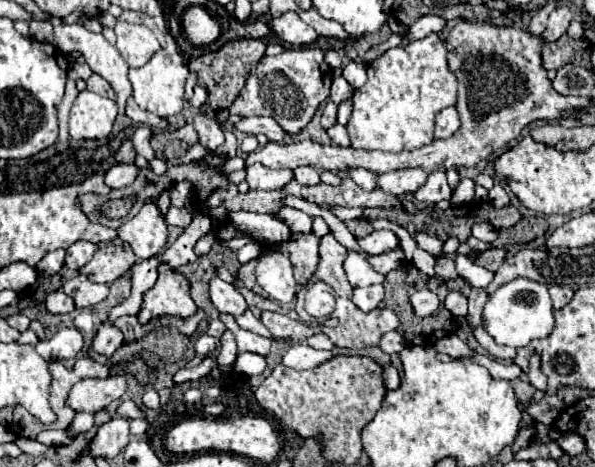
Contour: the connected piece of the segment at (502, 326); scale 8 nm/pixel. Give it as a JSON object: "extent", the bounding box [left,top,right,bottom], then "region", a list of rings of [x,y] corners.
{"extent":[483,278,555,348],"region":[[[515,278],[509,284],[503,284],[483,308],[483,328],[495,338],[497,344],[513,348],[527,346],[531,340],[547,338],[555,328],[553,304],[547,286],[527,278]]]}

